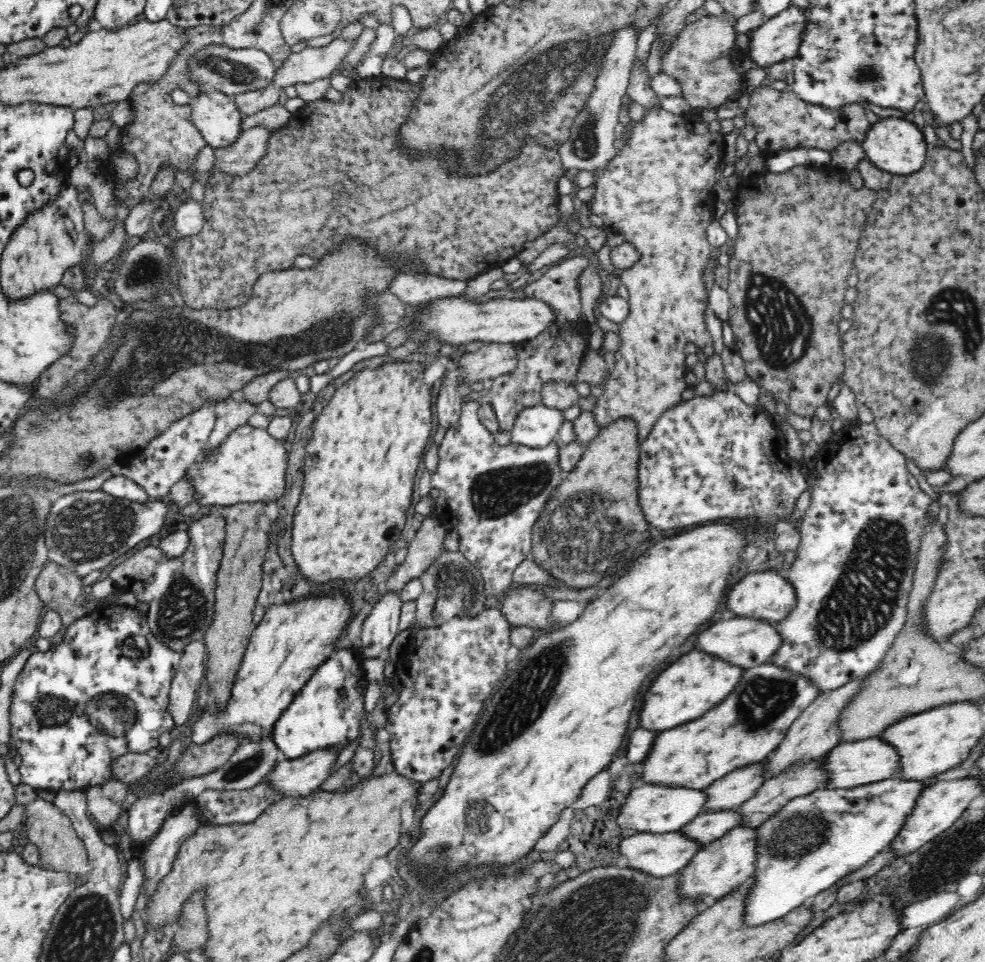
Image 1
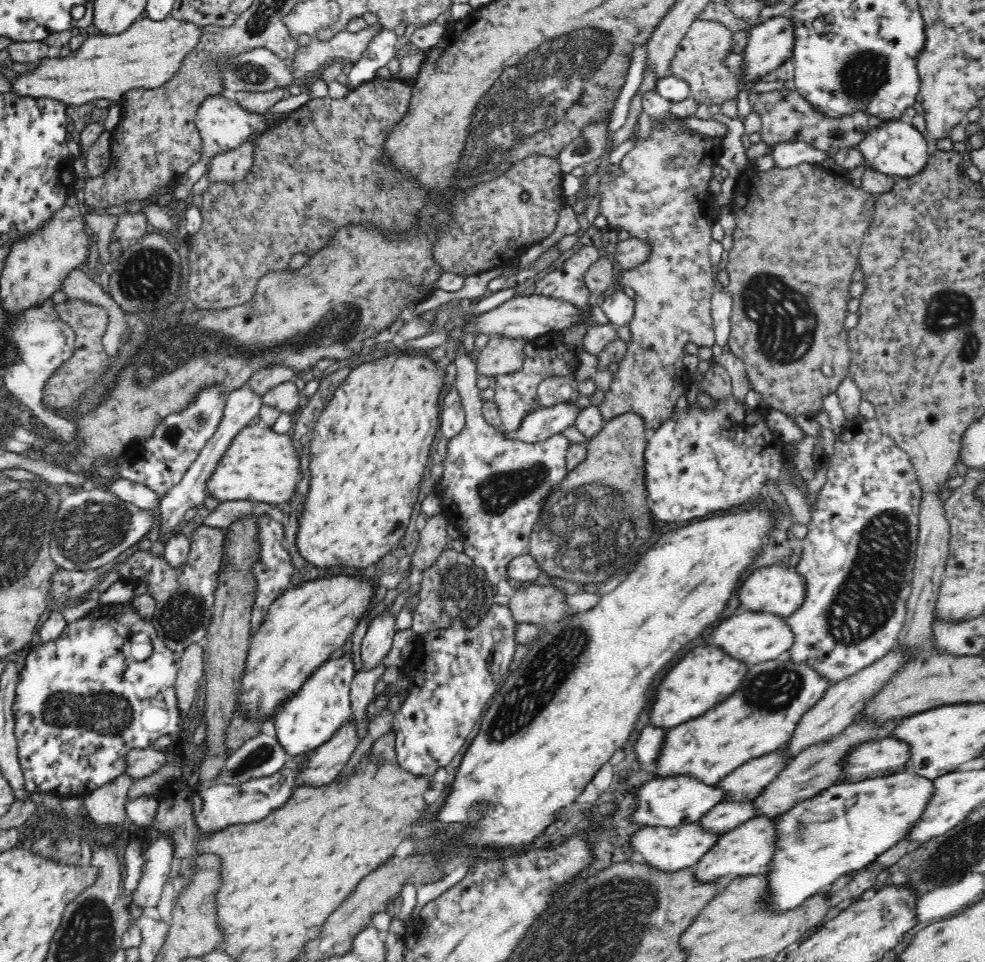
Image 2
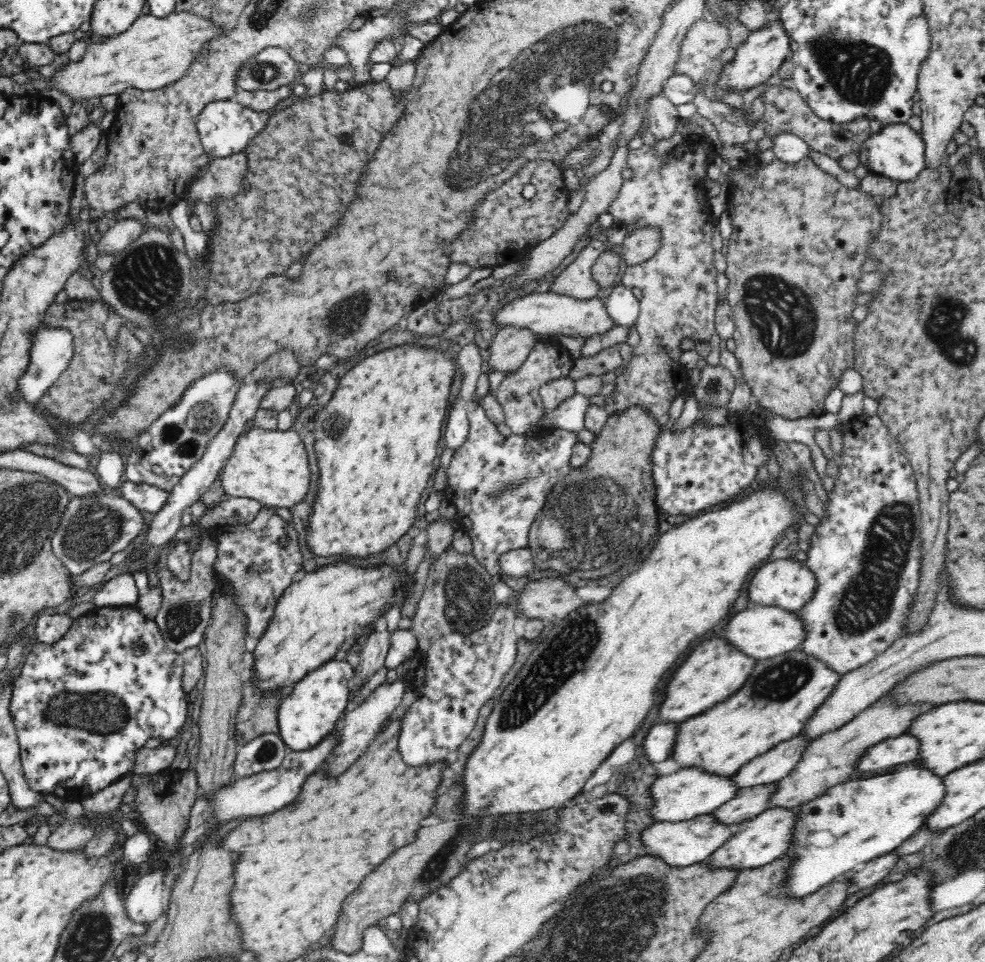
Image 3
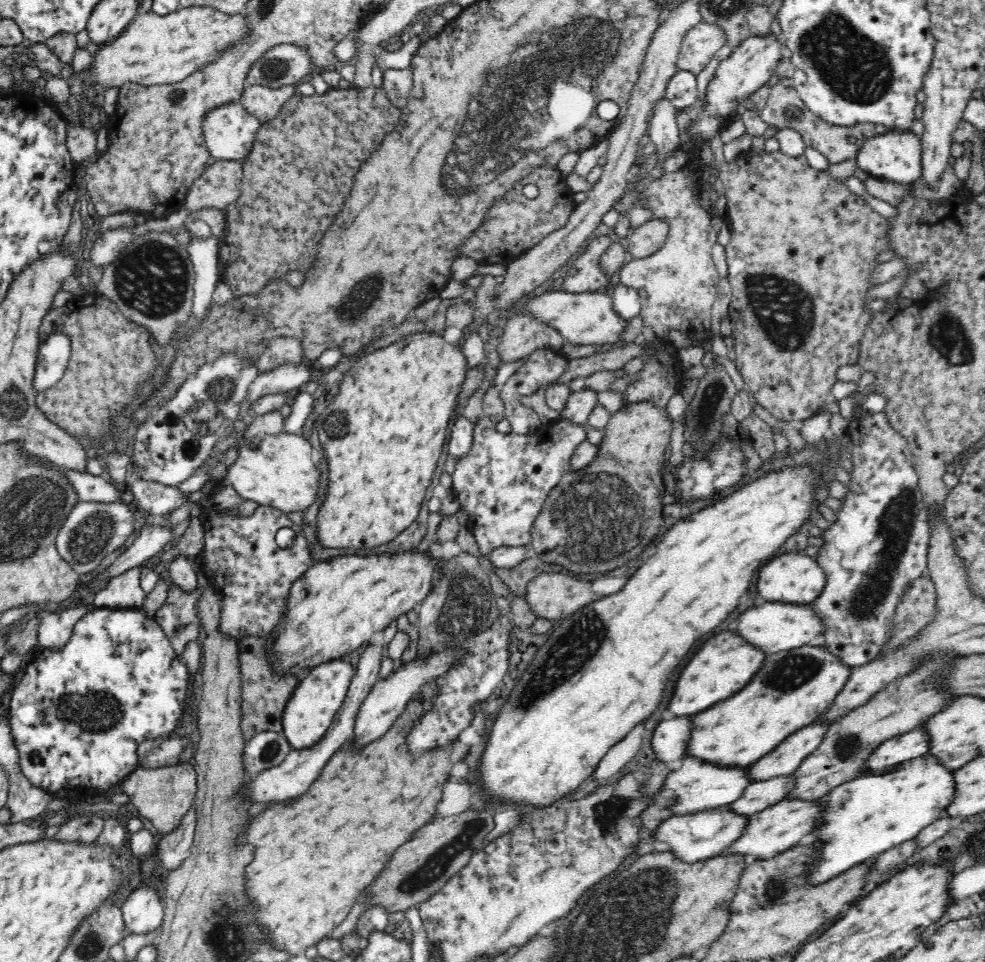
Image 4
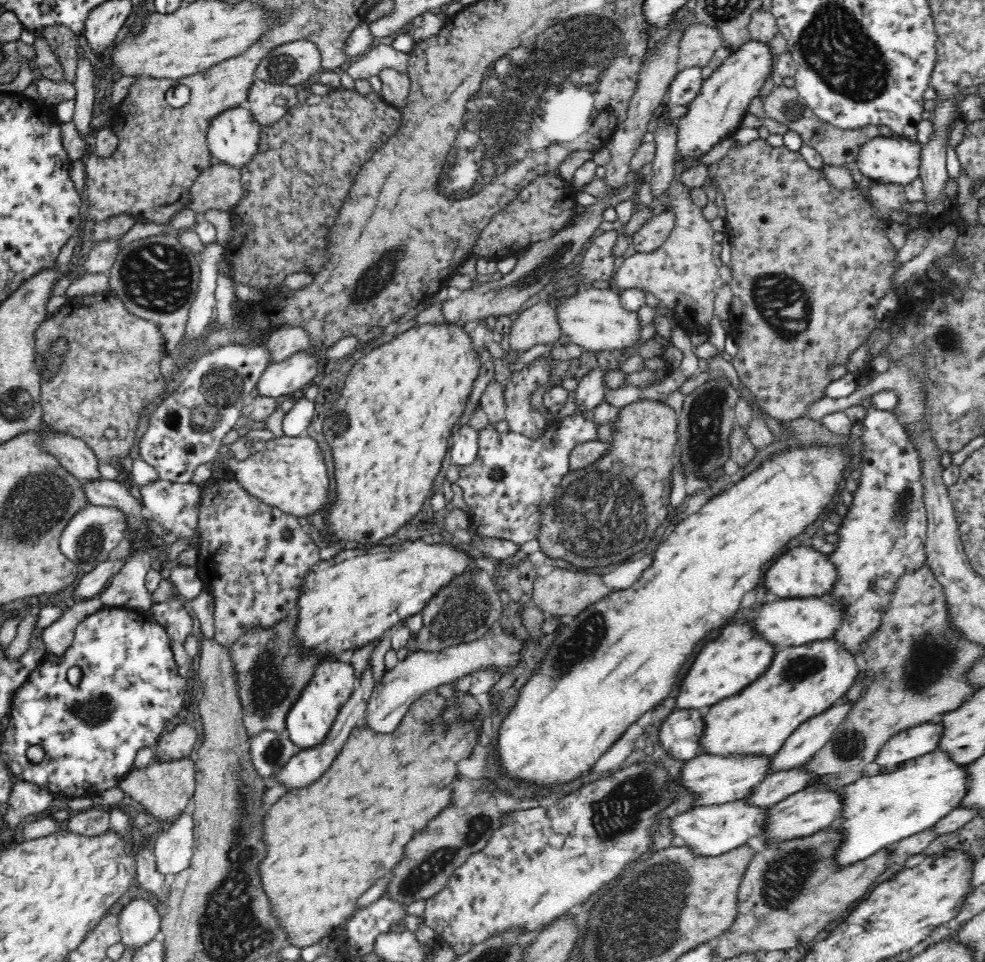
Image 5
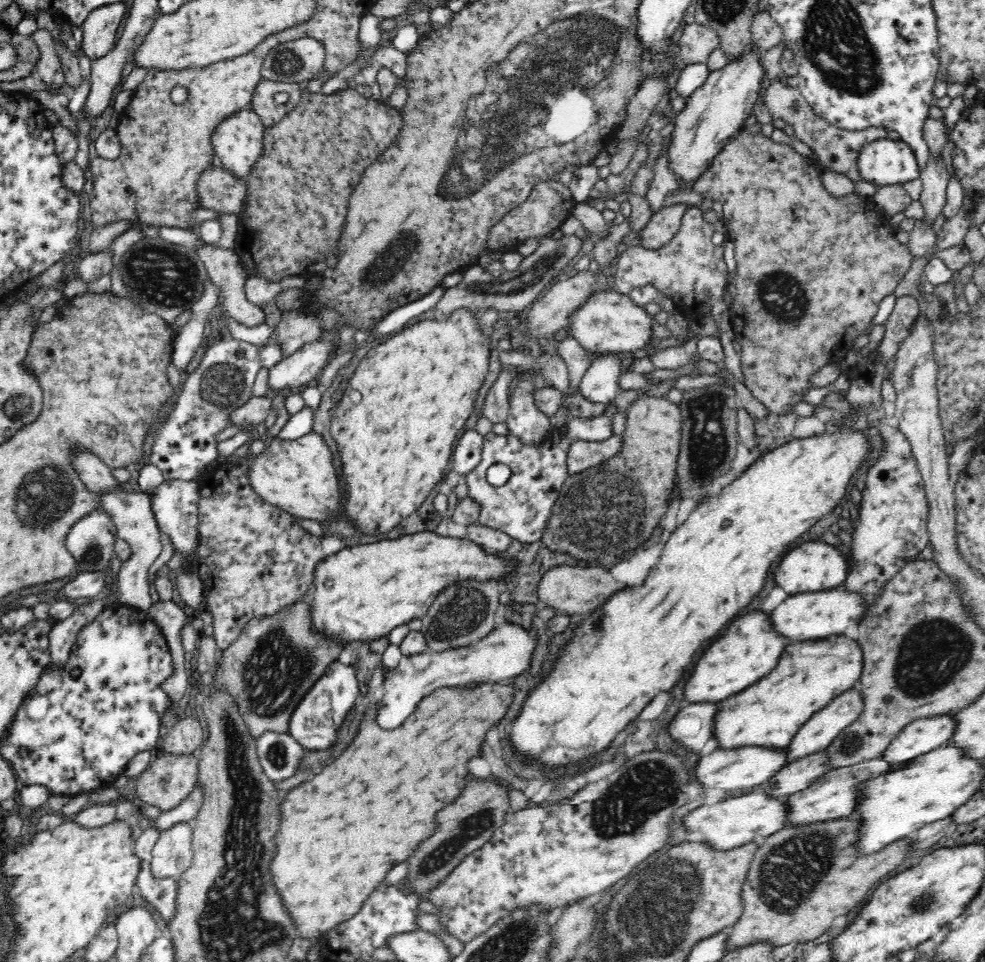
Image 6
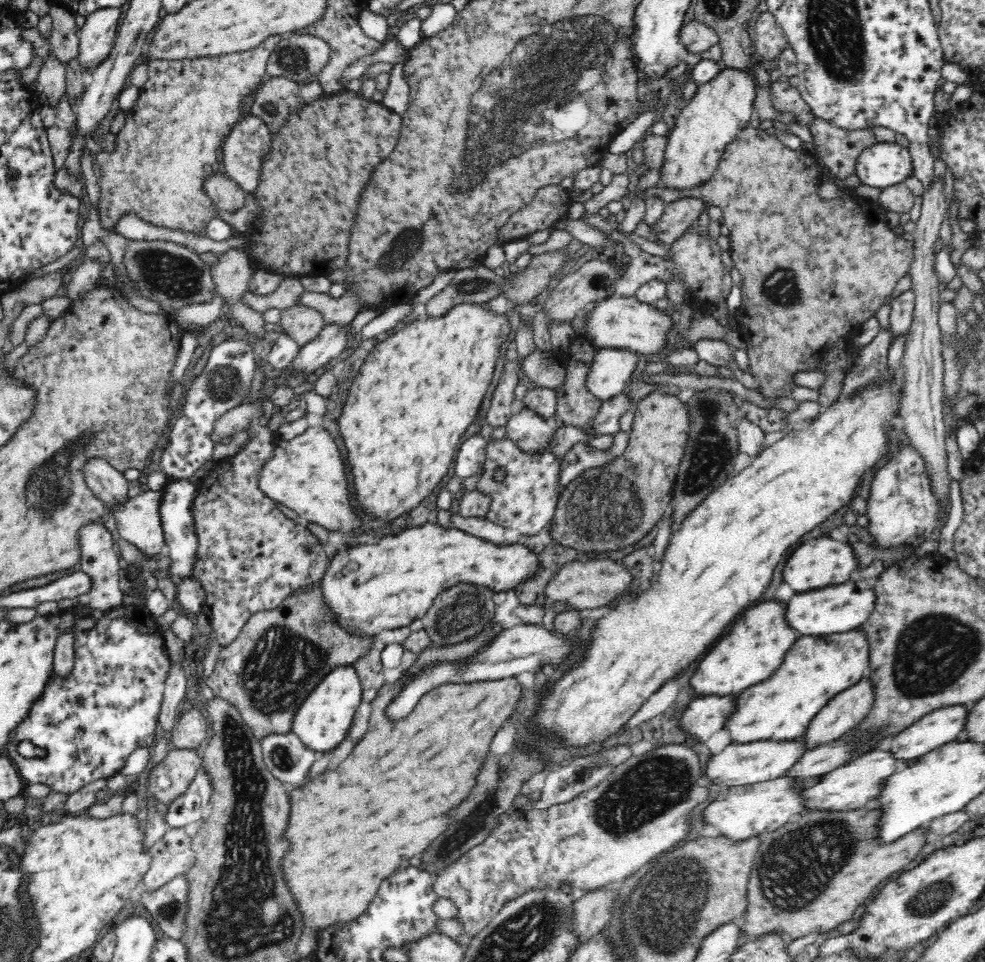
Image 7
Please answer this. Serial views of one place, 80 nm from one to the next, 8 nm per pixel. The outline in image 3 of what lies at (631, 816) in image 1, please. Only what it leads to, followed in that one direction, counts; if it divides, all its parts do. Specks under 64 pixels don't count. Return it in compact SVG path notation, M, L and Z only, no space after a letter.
M684 768L668 776L659 776L648 788L652 804L648 815L654 822L674 822L695 819L697 816L710 815L718 806L722 806L736 796L738 787L734 787L730 778L711 776L698 768Z

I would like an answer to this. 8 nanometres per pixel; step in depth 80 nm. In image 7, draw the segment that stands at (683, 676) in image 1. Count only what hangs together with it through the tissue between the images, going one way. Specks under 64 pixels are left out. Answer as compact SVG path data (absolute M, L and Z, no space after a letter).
M771 600L765 601L743 611L741 613L742 620L733 621L734 626L728 628L726 636L714 644L714 648L706 654L706 658L698 664L698 670L690 678L690 686L694 690L698 690L698 696L730 696L730 694L738 694L738 692L745 691L746 688L750 688L758 684L758 682L767 680L776 672L776 668L782 665L788 648L791 648L797 640L797 633L792 627L788 627L788 623L784 621L784 612L786 612L784 606L784 603L776 603Z

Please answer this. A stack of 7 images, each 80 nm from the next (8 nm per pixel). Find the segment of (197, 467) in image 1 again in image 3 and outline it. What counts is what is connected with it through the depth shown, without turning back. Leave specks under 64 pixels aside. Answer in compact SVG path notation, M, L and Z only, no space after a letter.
M254 426L238 438L220 470L219 479L225 497L253 498L273 509L290 508L300 502L310 488L306 446L293 428L270 431Z

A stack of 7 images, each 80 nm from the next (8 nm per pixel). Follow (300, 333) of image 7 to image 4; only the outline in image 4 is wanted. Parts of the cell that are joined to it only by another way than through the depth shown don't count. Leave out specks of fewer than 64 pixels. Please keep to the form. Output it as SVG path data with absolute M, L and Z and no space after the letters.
M278 337L268 343L262 356L259 356L258 374L274 370L282 365L297 365L303 362L300 341L292 337Z

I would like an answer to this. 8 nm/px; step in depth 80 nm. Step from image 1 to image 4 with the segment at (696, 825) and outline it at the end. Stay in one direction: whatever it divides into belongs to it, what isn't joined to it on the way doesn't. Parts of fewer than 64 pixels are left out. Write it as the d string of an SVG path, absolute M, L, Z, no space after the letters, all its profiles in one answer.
M788 776L772 778L772 780L753 782L744 788L742 796L738 800L726 804L726 809L736 813L751 817L758 811L766 810L769 806L784 799L784 796L794 788L795 779Z

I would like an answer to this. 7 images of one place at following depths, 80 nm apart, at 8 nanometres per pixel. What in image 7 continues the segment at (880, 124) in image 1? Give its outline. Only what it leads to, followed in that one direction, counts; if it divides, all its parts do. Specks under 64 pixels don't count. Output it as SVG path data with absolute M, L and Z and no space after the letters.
M895 141L880 142L865 148L855 171L863 184L882 190L914 175L914 164L908 147Z

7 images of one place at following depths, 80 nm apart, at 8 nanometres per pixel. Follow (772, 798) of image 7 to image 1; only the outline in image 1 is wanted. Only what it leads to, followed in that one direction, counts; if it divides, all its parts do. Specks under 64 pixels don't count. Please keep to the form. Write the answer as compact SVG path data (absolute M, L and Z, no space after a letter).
M674 831L666 834L655 835L650 833L634 833L624 836L618 844L621 860L625 860L626 866L634 871L642 871L650 877L662 878L677 874L690 862L690 858L700 850L702 846L684 837L682 832Z

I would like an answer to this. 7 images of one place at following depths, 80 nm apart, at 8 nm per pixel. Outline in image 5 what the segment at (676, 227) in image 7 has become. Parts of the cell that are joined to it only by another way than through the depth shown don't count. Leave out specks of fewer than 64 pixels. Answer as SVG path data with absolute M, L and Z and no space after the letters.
M664 211L653 216L634 235L630 236L633 249L637 254L650 254L658 250L670 237L675 226L672 211Z

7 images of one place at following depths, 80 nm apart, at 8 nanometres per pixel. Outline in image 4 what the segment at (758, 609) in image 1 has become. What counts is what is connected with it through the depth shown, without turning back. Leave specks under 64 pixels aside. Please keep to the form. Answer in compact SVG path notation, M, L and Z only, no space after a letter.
M793 552L774 557L762 572L758 572L755 588L763 602L775 602L792 605L808 605L822 592L826 584L824 571L818 567L813 557L804 555L804 552Z

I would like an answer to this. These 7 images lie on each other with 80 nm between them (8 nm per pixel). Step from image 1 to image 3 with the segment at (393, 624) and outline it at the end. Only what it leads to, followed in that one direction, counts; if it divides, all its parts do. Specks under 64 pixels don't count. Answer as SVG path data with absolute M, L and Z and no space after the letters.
M374 628L374 631L367 636L363 646L360 647L360 664L356 666L354 678L348 682L352 697L355 696L354 690L358 690L358 686L362 686L378 670L385 667L391 636L392 633L387 628L384 632Z

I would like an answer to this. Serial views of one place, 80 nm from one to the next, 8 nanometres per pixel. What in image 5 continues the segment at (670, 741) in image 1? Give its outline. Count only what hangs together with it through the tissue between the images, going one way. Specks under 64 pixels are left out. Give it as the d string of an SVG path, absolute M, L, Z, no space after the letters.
M832 638L810 642L802 646L786 648L775 652L772 663L758 680L746 686L738 696L730 696L714 704L702 718L704 730L700 736L700 753L726 757L767 756L776 754L785 740L807 720L820 716L835 703L842 700L850 685L858 676L855 656L843 650Z

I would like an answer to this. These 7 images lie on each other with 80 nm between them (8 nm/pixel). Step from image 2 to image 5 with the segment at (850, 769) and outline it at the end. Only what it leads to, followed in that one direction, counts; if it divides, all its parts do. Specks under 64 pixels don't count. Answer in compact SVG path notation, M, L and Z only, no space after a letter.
M936 720L895 734L886 742L886 744L884 744L881 751L878 752L876 758L874 758L874 762L880 766L879 774L896 772L896 770L899 770L900 765L907 760L918 758L929 752L936 751L940 736L942 736L942 727L940 727L940 723Z

